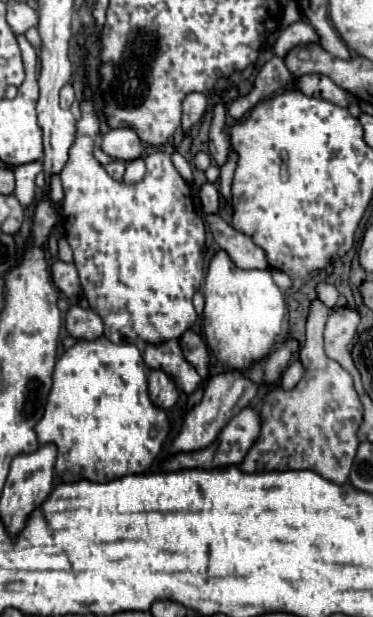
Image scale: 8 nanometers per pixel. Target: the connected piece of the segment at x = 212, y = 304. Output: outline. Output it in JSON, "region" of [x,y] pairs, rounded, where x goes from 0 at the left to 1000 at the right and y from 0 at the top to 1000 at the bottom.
{"region":[[[590,405],[558,431],[547,486],[544,541],[574,580],[601,596],[660,600],[729,574],[756,545],[767,489],[724,438],[649,438],[601,405]]]}

